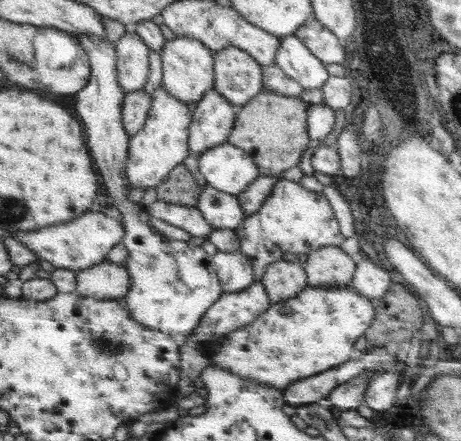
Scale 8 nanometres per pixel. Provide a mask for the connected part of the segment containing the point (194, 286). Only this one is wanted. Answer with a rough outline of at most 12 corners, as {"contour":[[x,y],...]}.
{"contour":[[119,57],[93,63],[75,111],[123,215],[127,307],[139,325],[193,337],[225,289],[213,255],[157,233],[127,199],[131,133]]}

